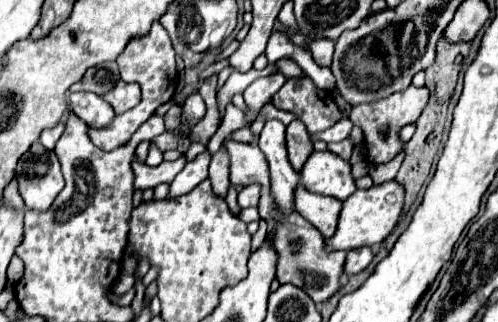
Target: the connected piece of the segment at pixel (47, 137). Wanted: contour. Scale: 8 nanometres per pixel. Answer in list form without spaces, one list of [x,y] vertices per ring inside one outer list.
[[[65,116],[59,120],[59,124],[57,124],[55,128],[51,128],[51,130],[43,130],[39,142],[41,142],[47,150],[53,150],[55,144],[57,144],[57,140],[59,140],[59,136],[63,134],[63,128],[65,128]]]

